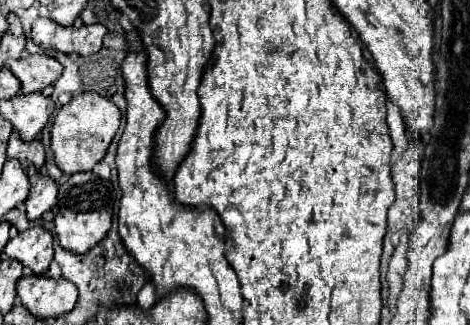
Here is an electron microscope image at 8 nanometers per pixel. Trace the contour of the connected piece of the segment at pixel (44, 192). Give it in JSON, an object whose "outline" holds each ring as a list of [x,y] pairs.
{"outline":[[[35,174],[29,178],[31,188],[29,196],[25,200],[27,206],[27,218],[39,220],[45,212],[49,212],[57,204],[57,184],[47,174]]]}

